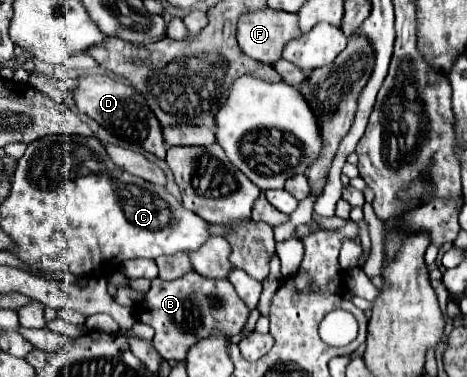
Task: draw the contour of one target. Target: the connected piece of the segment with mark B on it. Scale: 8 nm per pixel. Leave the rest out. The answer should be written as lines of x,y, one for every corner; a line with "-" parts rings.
196,271
186,273
180,279
174,281
162,281
154,279
150,291
142,299
142,303
136,307
138,319
146,325
150,325
156,335
152,339
156,351
164,359
184,359
188,349
202,337
210,335
212,329
226,331
226,335
236,335
242,331
242,327
248,321
250,309
238,293
234,291
234,285
228,279
210,279

